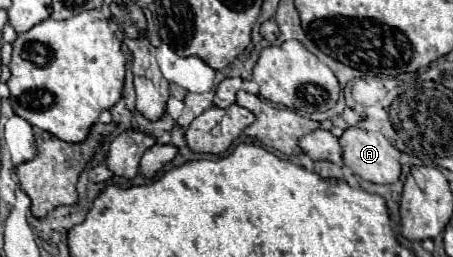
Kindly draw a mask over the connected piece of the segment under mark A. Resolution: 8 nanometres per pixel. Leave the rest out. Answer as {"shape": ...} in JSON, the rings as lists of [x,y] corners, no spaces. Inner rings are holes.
{"shape":[[[348,127],[340,145],[344,149],[344,163],[362,179],[370,183],[396,183],[400,177],[400,151],[382,135]]]}

